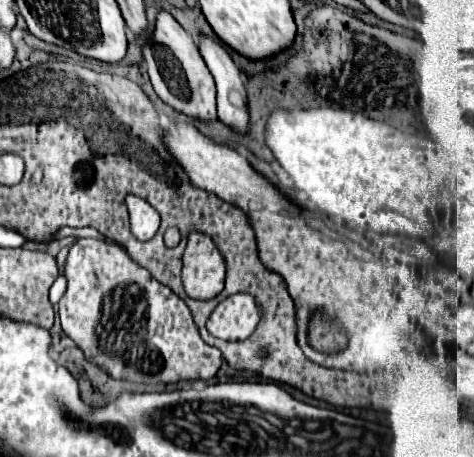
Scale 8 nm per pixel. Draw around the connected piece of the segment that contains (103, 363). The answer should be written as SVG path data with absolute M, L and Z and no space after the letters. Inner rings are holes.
M77 239L69 249L65 261L67 291L59 301L59 315L63 331L77 343L85 359L103 369L113 379L125 379L133 383L177 383L183 379L211 379L223 363L219 349L203 343L199 329L193 323L191 311L185 301L177 297L169 287L151 277L147 269L129 259L129 255L115 243L101 239ZM129 345L135 345L135 359L125 359Z

